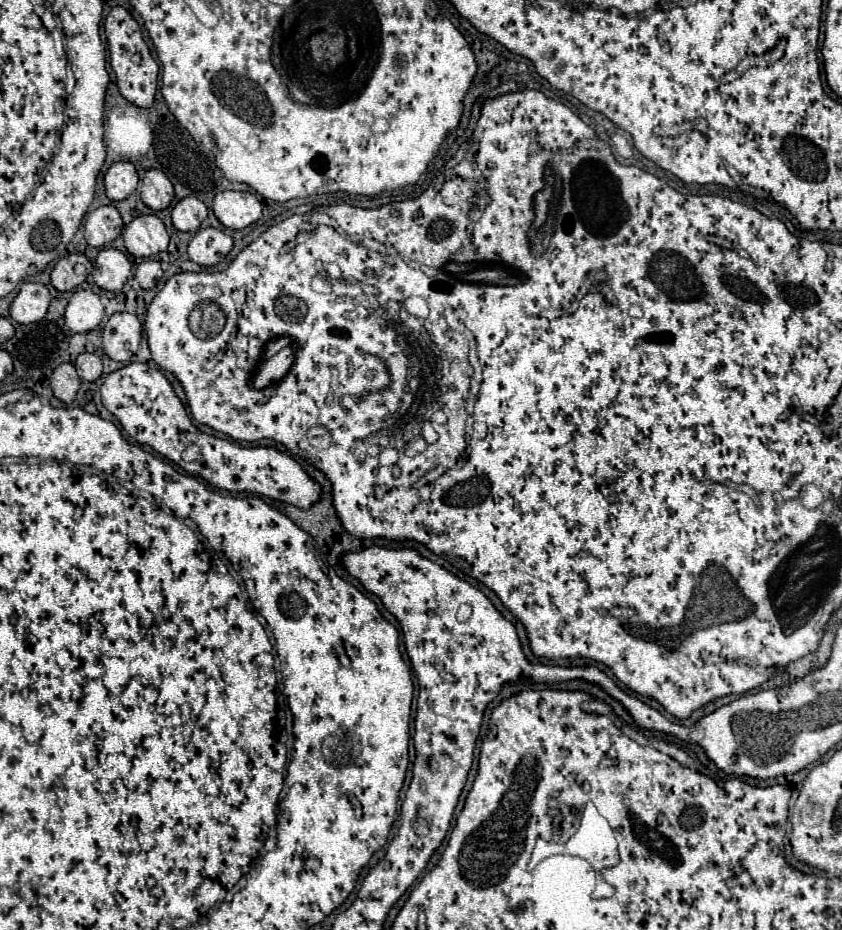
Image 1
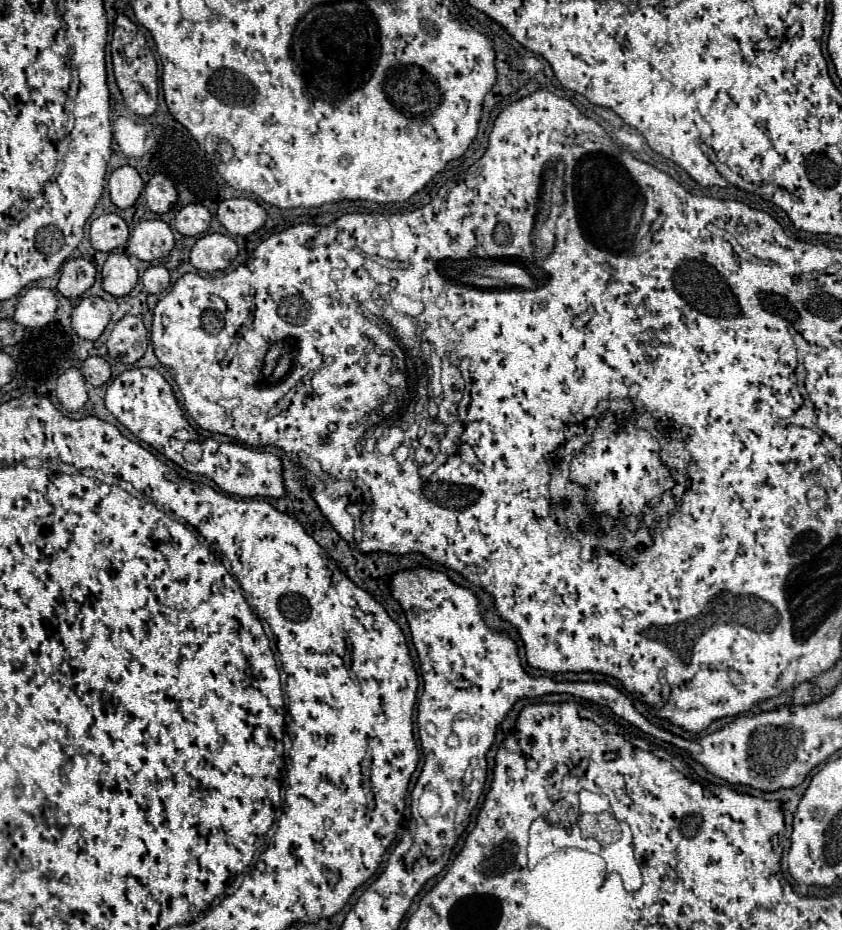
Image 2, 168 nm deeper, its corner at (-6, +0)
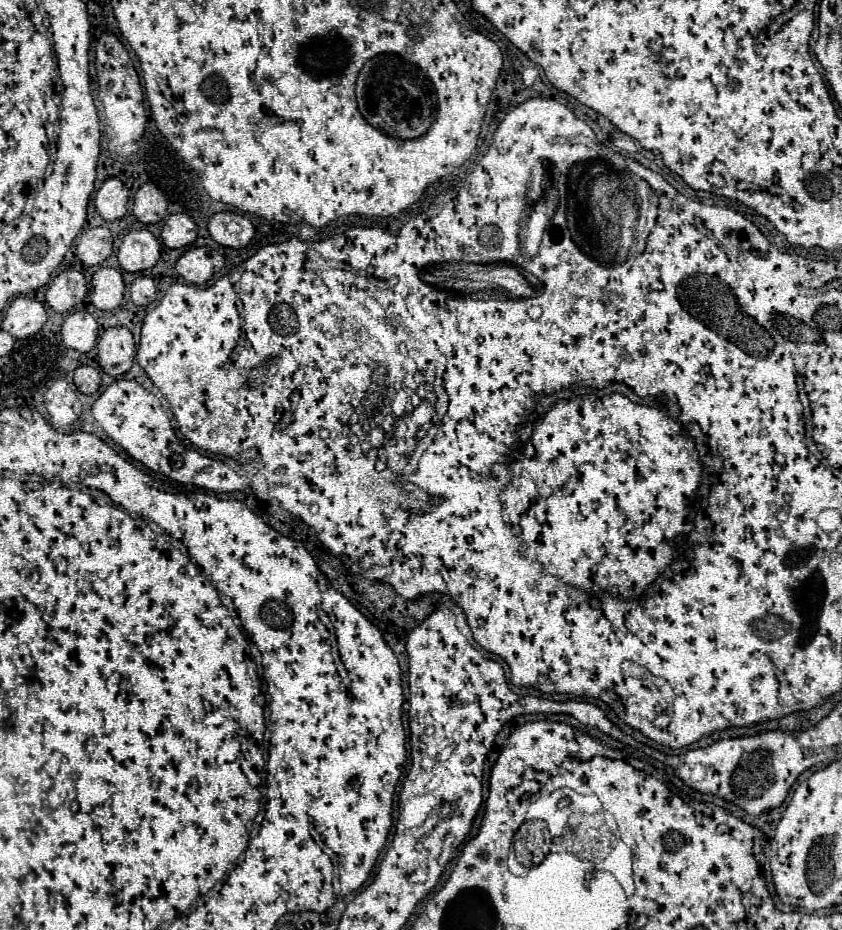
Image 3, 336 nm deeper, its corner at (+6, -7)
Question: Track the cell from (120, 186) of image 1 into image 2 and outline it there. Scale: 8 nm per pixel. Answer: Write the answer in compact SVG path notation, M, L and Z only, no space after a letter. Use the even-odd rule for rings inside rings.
M124 165L120 169L116 169L110 177L108 177L108 191L112 197L112 203L118 209L128 209L136 203L136 199L140 196L144 183L142 177L138 175L138 171L130 165Z

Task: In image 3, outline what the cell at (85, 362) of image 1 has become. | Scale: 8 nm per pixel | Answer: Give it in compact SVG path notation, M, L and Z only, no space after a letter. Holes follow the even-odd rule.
M78 366L74 372L74 386L82 394L94 394L100 388L100 374L92 366Z

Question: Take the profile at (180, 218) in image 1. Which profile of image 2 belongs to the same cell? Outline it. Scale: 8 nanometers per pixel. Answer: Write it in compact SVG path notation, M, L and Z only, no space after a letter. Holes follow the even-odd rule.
M190 203L190 205L184 205L178 215L176 215L176 229L182 233L182 235L202 235L208 227L210 227L210 213L204 205L196 205L196 203Z

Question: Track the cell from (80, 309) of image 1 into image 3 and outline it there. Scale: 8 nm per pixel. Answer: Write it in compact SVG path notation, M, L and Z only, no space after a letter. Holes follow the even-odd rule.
M76 310L64 318L61 338L66 346L70 346L78 352L88 352L94 348L96 336L98 336L98 324L90 312Z

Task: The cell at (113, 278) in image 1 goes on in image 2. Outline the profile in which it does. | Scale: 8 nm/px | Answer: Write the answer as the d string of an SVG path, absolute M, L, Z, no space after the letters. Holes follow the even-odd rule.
M110 253L102 269L102 289L114 297L128 295L136 285L136 267L124 253Z

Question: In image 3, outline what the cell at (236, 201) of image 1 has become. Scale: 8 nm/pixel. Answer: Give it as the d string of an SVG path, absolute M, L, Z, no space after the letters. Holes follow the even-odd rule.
M216 212L208 220L208 230L212 240L222 246L242 248L254 238L254 224L244 214L236 212Z

